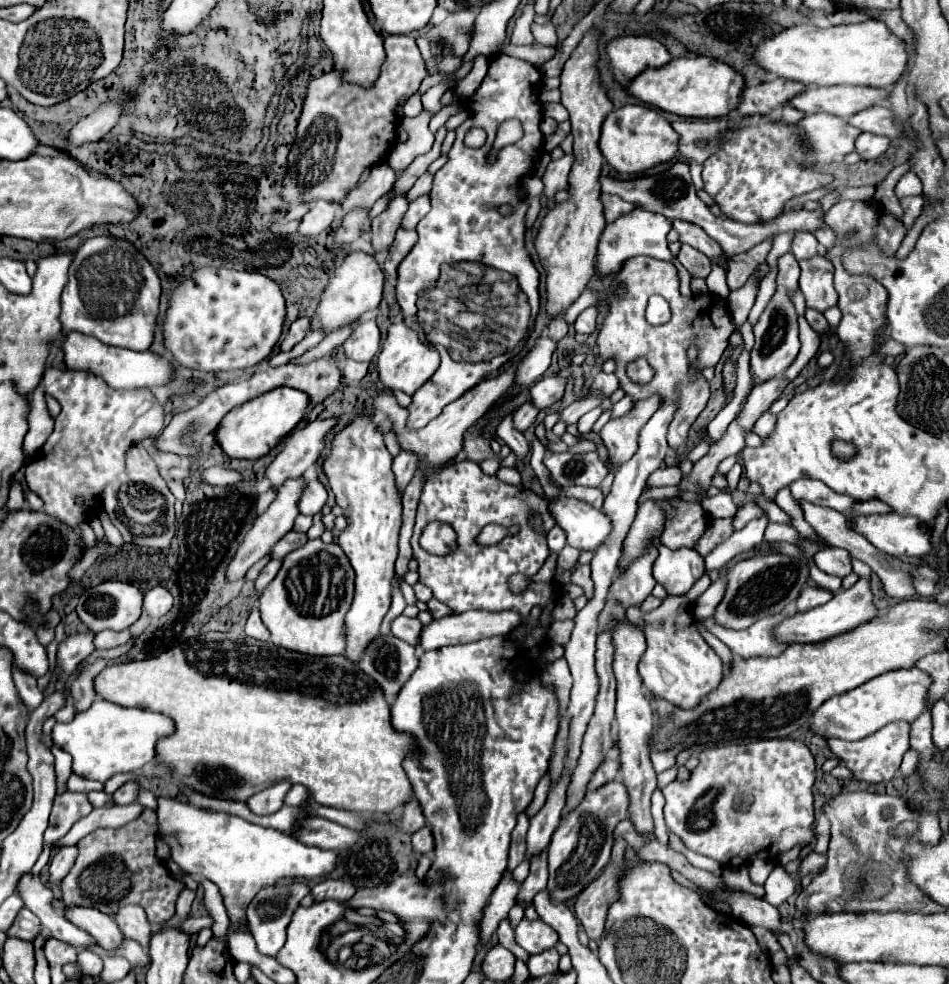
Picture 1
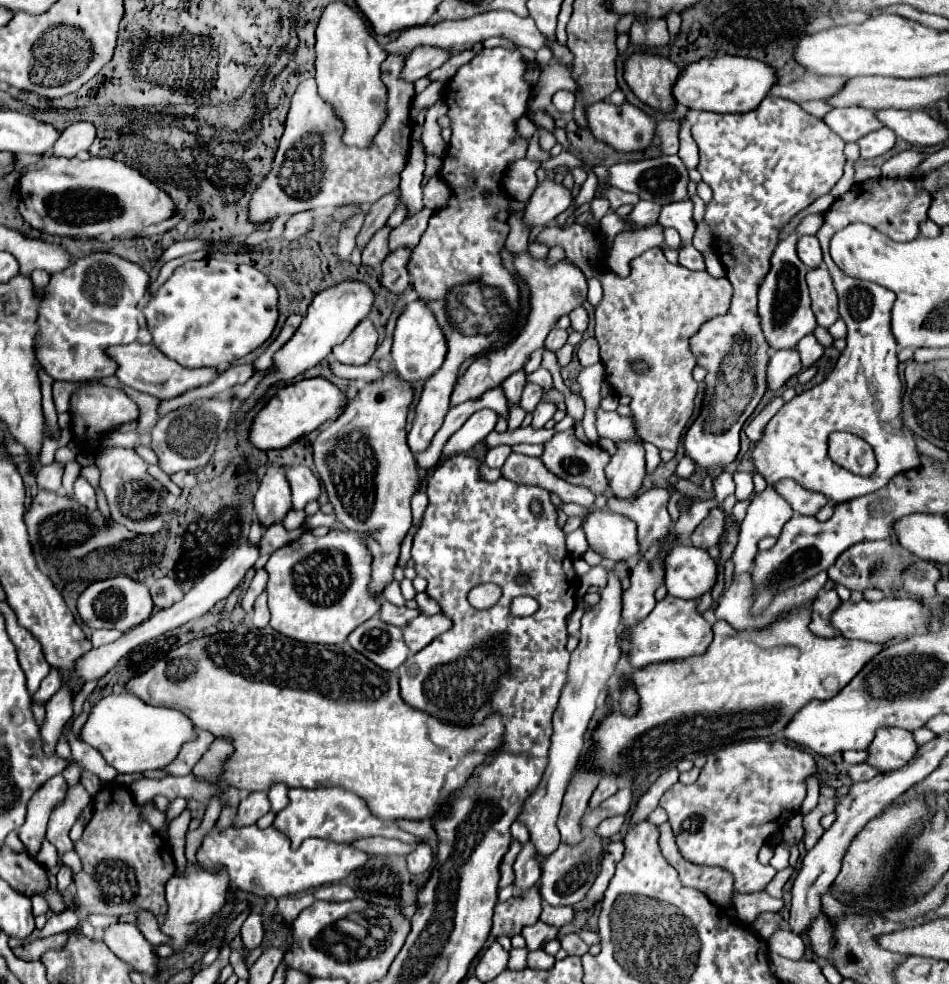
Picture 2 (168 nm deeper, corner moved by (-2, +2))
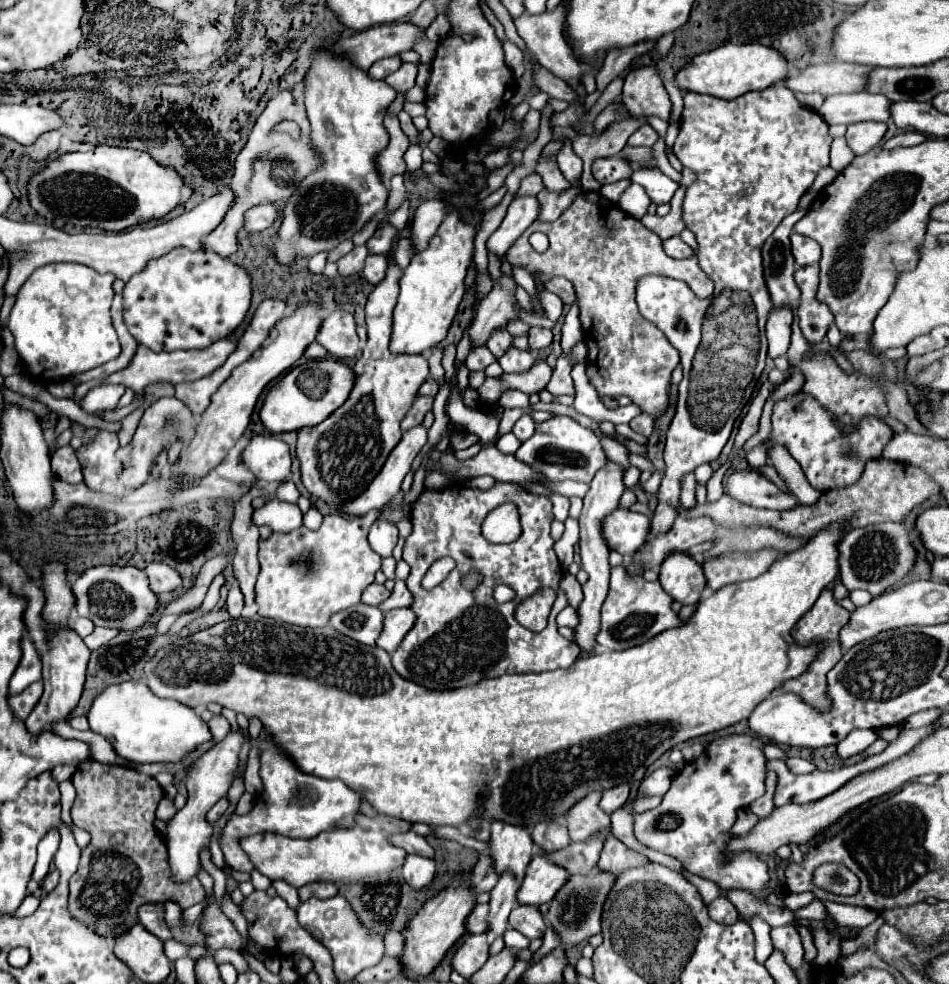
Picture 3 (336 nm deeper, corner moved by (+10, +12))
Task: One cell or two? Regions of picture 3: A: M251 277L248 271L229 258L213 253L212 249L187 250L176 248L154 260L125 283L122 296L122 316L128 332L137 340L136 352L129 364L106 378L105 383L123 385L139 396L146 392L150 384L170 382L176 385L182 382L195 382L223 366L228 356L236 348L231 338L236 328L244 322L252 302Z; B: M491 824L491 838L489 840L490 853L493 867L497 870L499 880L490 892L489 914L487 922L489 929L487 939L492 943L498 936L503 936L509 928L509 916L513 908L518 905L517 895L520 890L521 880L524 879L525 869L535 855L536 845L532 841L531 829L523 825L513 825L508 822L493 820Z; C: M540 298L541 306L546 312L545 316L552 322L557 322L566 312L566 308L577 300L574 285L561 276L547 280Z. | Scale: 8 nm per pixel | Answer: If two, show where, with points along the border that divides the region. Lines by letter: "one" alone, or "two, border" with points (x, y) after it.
A: two, border (230, 337), (221, 337), (202, 349), (154, 351), (145, 345), (139, 345)
B: two, border (498, 874), (509, 871), (520, 881)
C: two, border (544, 289), (552, 291), (566, 307)

